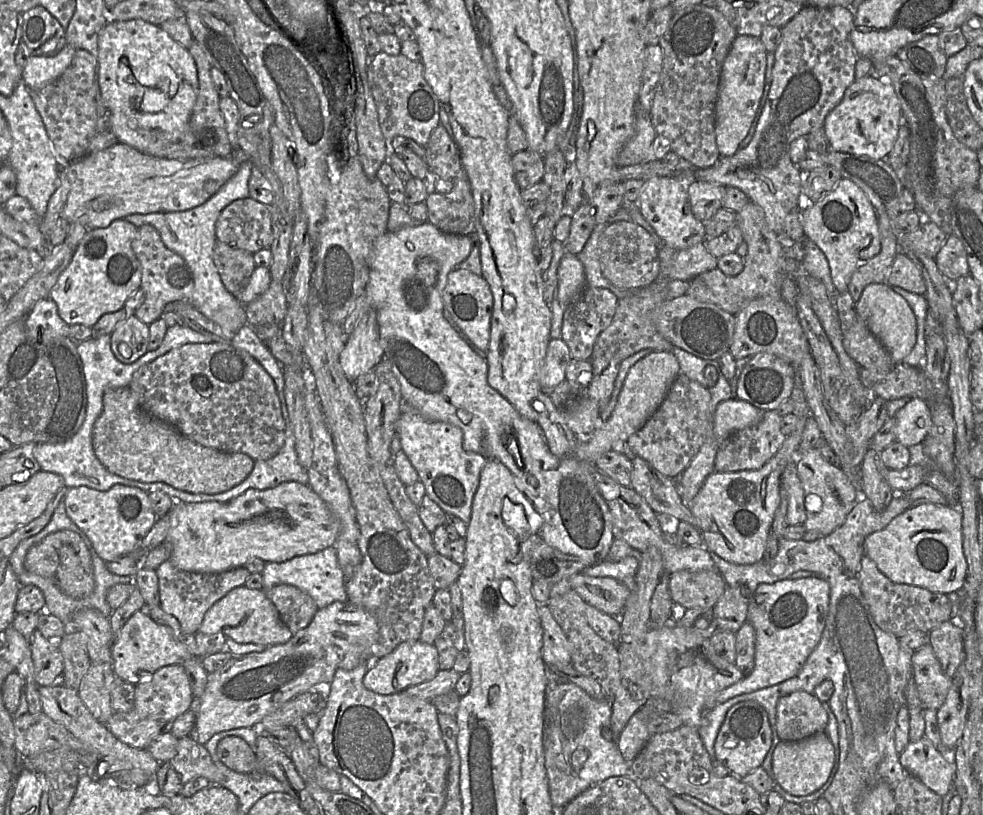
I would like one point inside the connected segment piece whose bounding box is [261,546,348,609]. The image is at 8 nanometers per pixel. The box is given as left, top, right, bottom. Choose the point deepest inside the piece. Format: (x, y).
(319, 575)

